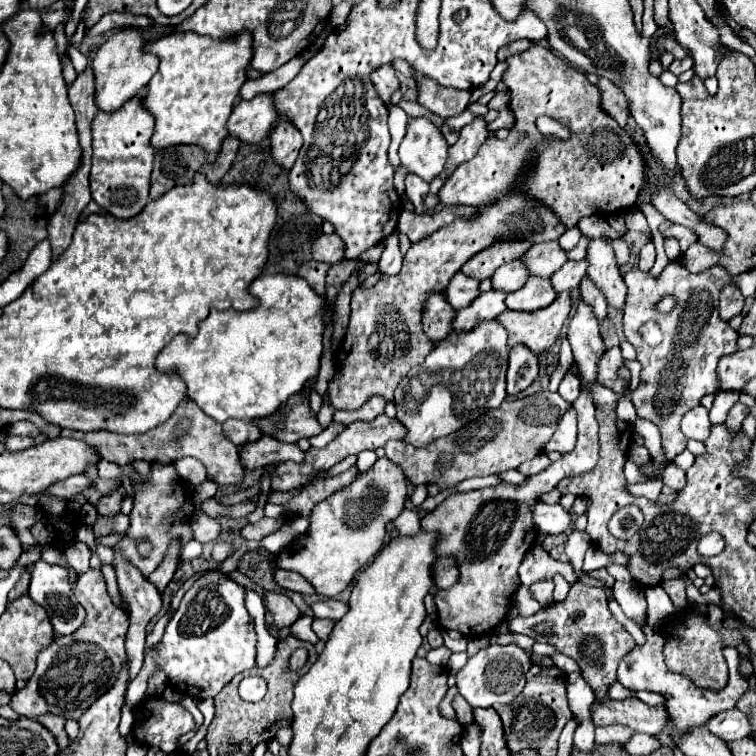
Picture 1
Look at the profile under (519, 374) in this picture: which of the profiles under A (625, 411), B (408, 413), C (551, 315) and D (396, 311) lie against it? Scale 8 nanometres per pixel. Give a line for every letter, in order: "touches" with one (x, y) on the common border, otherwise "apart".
A: apart
B: touches (506, 374)
C: touches (527, 346)
D: apart

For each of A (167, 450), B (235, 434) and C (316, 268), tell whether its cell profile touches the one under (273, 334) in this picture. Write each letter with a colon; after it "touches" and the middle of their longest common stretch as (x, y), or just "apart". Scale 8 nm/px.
A: touches (203, 410)
B: touches (237, 418)
C: touches (309, 285)

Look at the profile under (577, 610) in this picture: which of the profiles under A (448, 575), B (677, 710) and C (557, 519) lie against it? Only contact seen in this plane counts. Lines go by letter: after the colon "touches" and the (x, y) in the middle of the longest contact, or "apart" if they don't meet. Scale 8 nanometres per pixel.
A: apart
B: touches (621, 659)
C: apart

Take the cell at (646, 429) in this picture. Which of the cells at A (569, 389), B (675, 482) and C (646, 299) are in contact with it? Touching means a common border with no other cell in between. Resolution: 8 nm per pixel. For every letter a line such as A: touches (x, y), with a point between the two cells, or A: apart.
A: apart
B: touches (664, 470)
C: touches (660, 436)

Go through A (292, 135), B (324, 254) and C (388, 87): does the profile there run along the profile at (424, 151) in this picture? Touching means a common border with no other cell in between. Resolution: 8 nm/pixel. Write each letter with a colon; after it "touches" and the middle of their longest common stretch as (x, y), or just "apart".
A: apart
B: apart
C: apart

